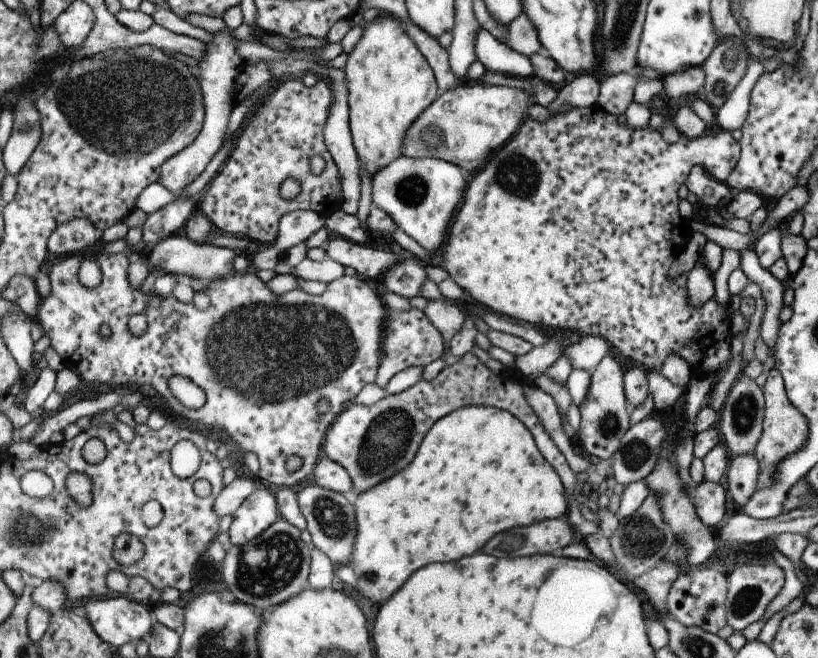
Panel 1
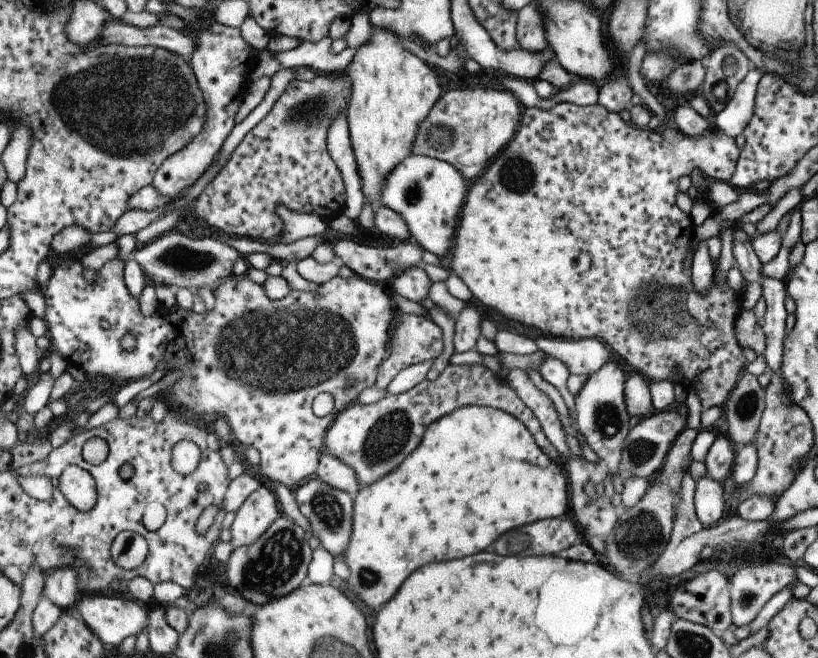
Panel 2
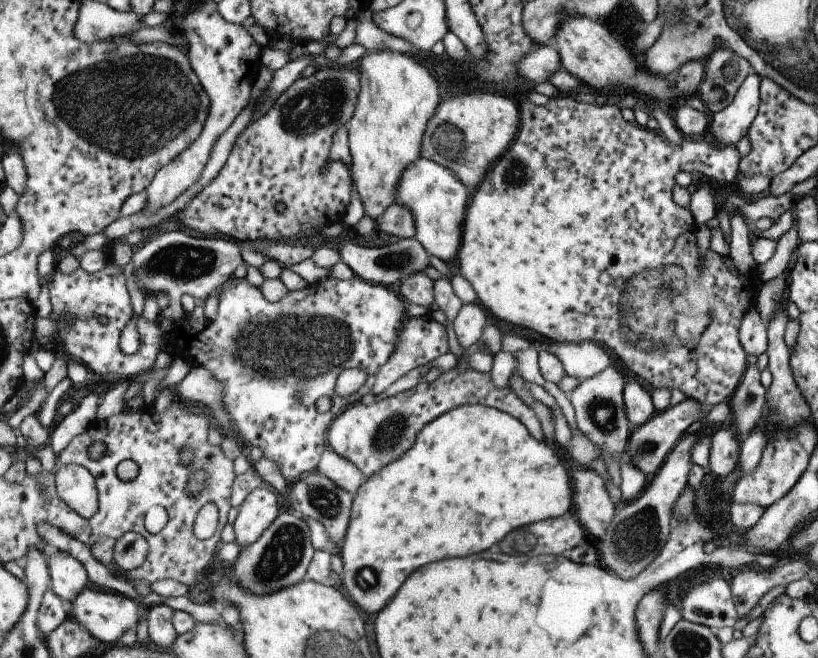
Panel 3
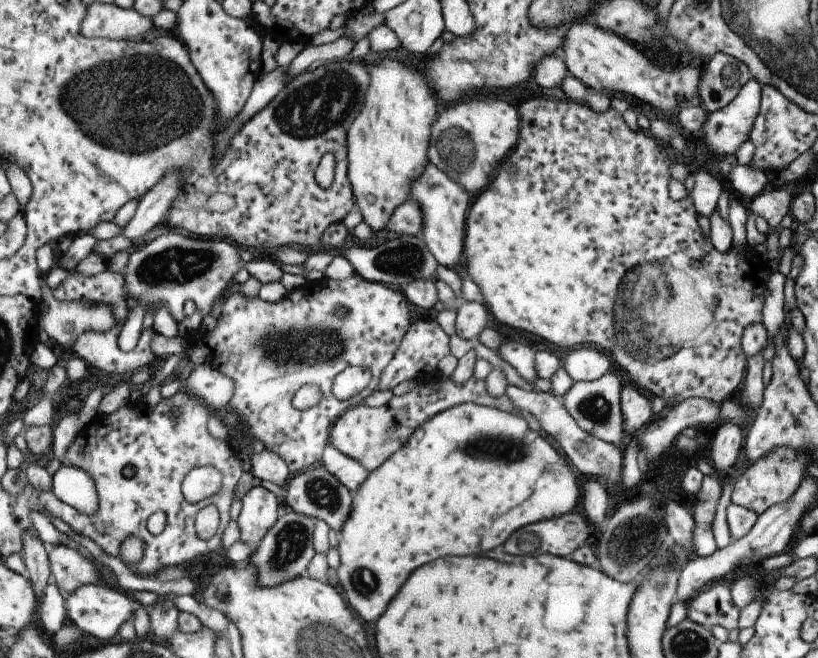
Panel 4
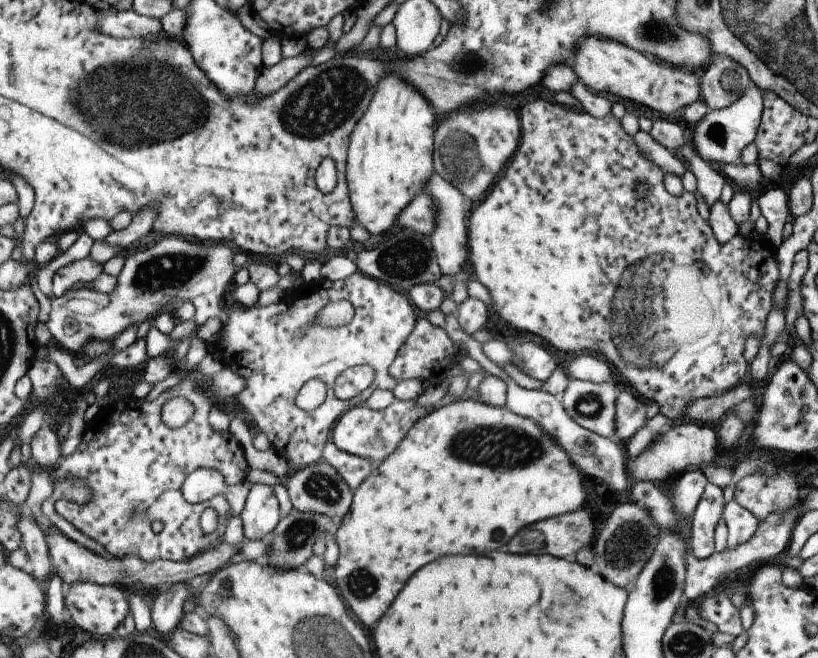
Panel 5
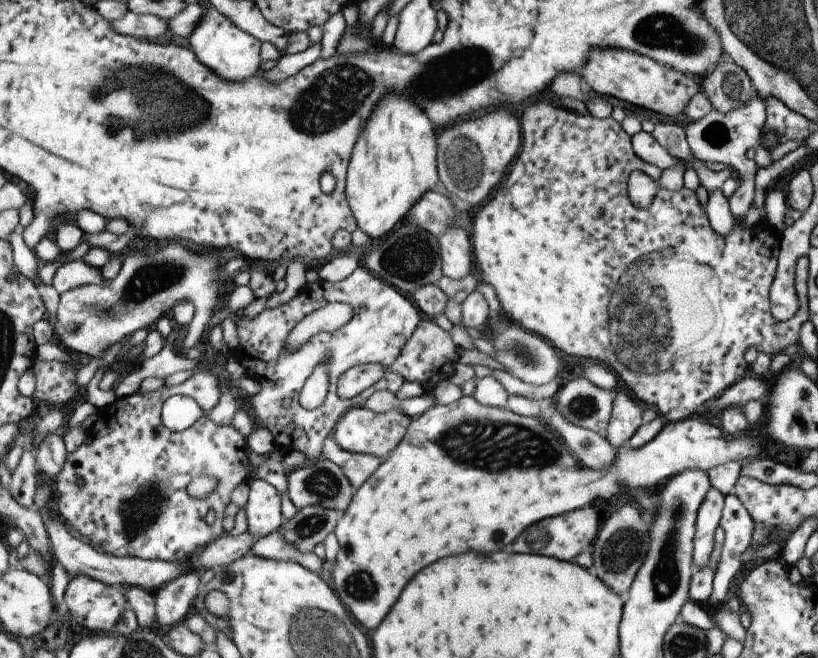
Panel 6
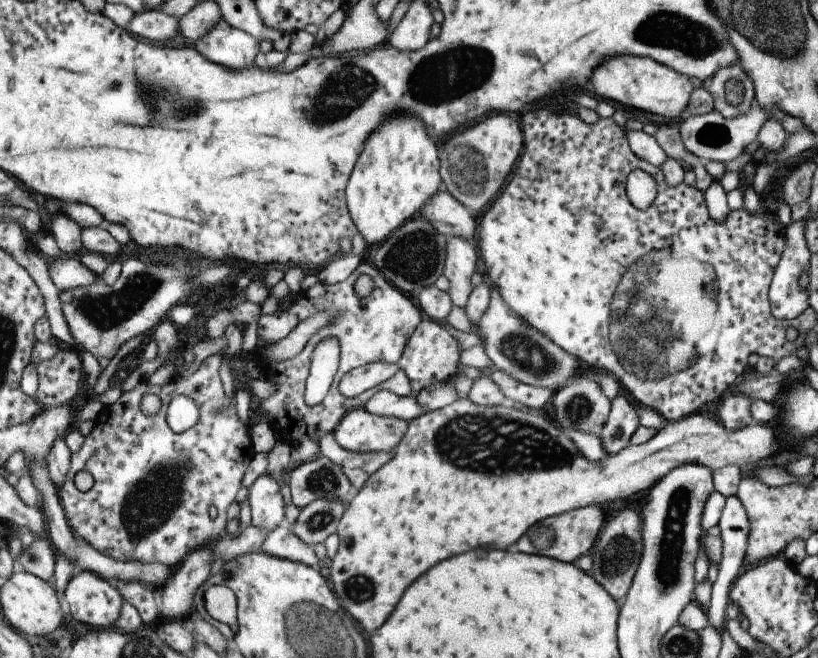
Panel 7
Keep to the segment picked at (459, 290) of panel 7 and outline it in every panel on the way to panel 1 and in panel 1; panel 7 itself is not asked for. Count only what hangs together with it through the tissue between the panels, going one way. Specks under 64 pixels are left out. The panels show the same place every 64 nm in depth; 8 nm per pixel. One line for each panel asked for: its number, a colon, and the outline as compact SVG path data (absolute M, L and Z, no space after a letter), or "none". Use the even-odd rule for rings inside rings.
1: M401 158L391 162L385 170L373 176L373 204L389 212L401 226L401 230L411 236L419 246L437 254L451 234L453 216L463 200L467 180L463 168L453 162L437 158Z
2: M411 156L389 176L383 192L383 206L399 212L407 220L415 240L427 252L443 258L453 252L453 244L457 240L457 222L465 206L467 192L467 182L453 164L425 156Z
3: M429 158L417 160L409 166L397 188L397 204L405 204L413 210L419 230L417 238L423 246L427 246L431 256L437 256L443 262L459 258L463 248L463 220L465 208L469 206L469 190L455 172Z
4: M429 164L423 178L413 184L413 196L423 206L425 218L423 218L423 238L427 240L429 248L441 262L441 266L453 270L457 264L465 258L465 228L467 228L467 208L471 206L471 196L463 190L459 182L455 182L447 172L443 172L439 166Z
5: M435 174L433 180L429 180L425 192L429 192L439 204L439 220L437 220L439 226L437 226L437 232L433 234L433 246L437 250L443 276L461 278L461 272L467 260L471 260L471 240L469 240L469 228L467 228L467 216L465 216L467 196L457 186L453 186L449 180L445 180L441 174Z
6: M453 228L451 232L439 236L441 240L441 256L443 256L443 272L453 280L461 280L471 274L475 244L471 234L465 228Z

